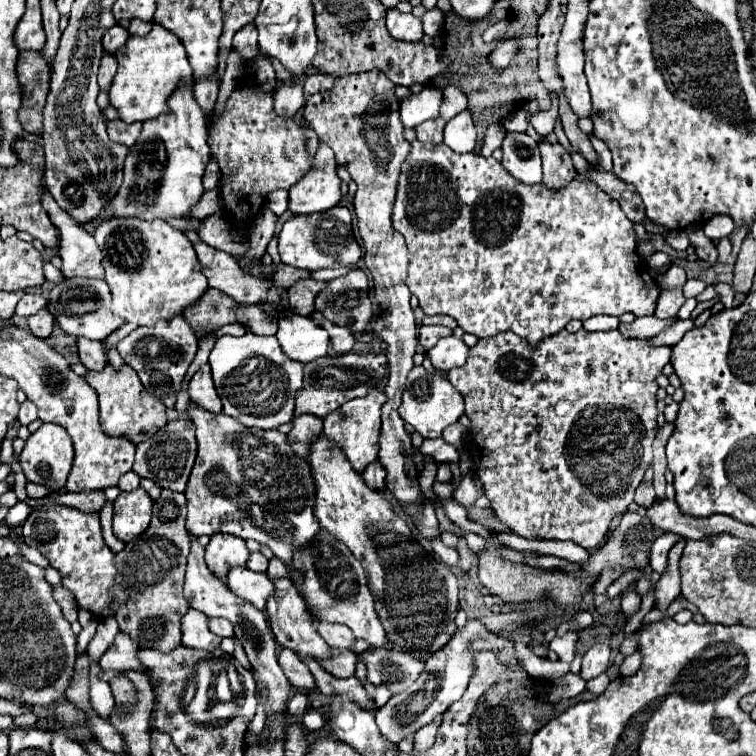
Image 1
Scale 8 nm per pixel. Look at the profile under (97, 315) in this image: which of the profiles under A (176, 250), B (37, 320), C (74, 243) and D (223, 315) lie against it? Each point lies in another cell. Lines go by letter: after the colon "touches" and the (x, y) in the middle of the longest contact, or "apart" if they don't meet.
A: touches (111, 302)
B: touches (50, 314)
C: touches (85, 277)
D: apart

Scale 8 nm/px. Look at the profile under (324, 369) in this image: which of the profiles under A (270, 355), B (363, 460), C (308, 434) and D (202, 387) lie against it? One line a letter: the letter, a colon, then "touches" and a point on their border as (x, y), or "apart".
A: touches (299, 390)
B: touches (351, 400)
C: touches (310, 414)
D: apart

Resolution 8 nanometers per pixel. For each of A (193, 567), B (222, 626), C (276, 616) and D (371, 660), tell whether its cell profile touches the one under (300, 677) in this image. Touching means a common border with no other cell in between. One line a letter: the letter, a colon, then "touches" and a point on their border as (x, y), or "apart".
A: touches (283, 670)
B: apart
C: touches (290, 650)
D: apart

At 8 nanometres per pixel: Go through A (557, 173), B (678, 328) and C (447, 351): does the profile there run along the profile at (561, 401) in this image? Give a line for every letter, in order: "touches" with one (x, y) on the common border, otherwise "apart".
A: apart
B: touches (660, 344)
C: touches (462, 365)

